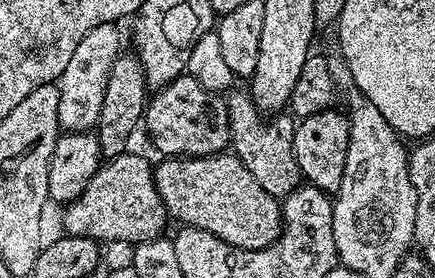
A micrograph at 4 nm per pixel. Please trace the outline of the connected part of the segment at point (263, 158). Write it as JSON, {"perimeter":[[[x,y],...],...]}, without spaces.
{"perimeter":[[[232,90],[225,99],[229,121],[229,139],[232,152],[258,180],[259,185],[272,197],[284,199],[294,192],[303,178],[295,159],[294,131],[296,120],[287,113],[276,114],[266,124],[252,96],[245,90]]]}

